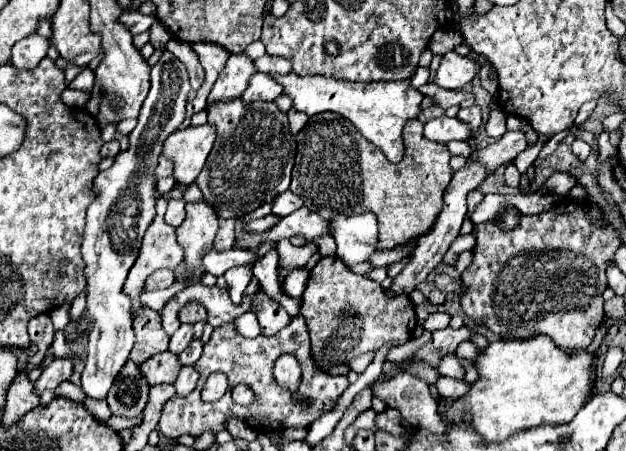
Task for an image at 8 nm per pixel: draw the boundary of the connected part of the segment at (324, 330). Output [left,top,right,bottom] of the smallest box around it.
[300,256,416,366]

